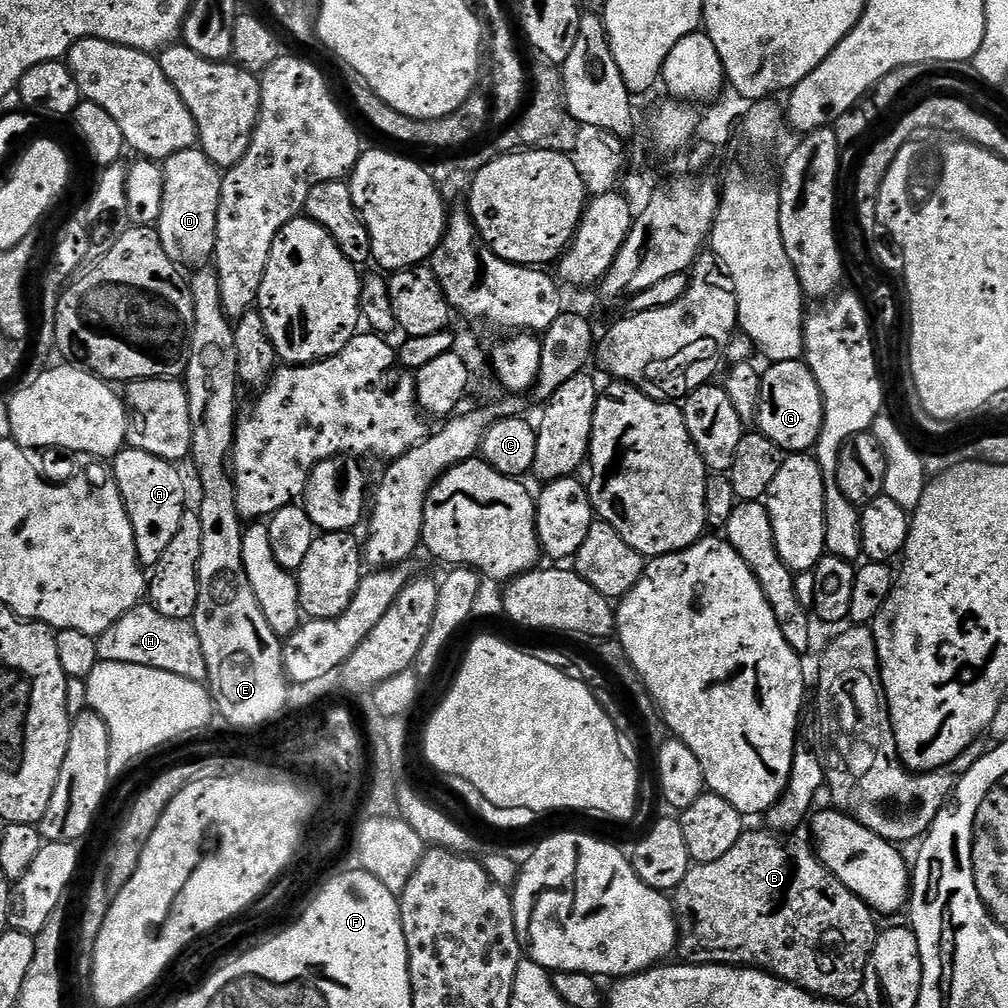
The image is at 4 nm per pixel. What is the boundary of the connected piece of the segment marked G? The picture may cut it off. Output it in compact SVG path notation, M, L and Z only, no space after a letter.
M802 360L771 363L760 380L756 428L788 454L811 451L821 434L825 406L817 380Z

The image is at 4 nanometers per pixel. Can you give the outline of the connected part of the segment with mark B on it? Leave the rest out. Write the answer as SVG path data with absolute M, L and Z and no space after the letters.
M746 830L723 858L717 858L716 861L705 864L693 863L686 878L682 878L680 885L671 893L672 906L676 910L679 955L684 955L681 957L690 964L731 964L741 968L755 966L765 972L771 972L774 976L779 976L781 980L797 984L799 988L804 988L812 995L825 1000L843 1002L843 1000L850 999L851 996L859 997L864 987L864 971L876 945L877 913L869 908L863 898L854 895L846 886L842 886L842 882L838 882L838 878L834 878L834 874L830 874L830 870L826 870L826 866L816 855L813 845L807 839L805 839L806 841L792 840L796 838L788 834L777 834L771 830L763 831Z

